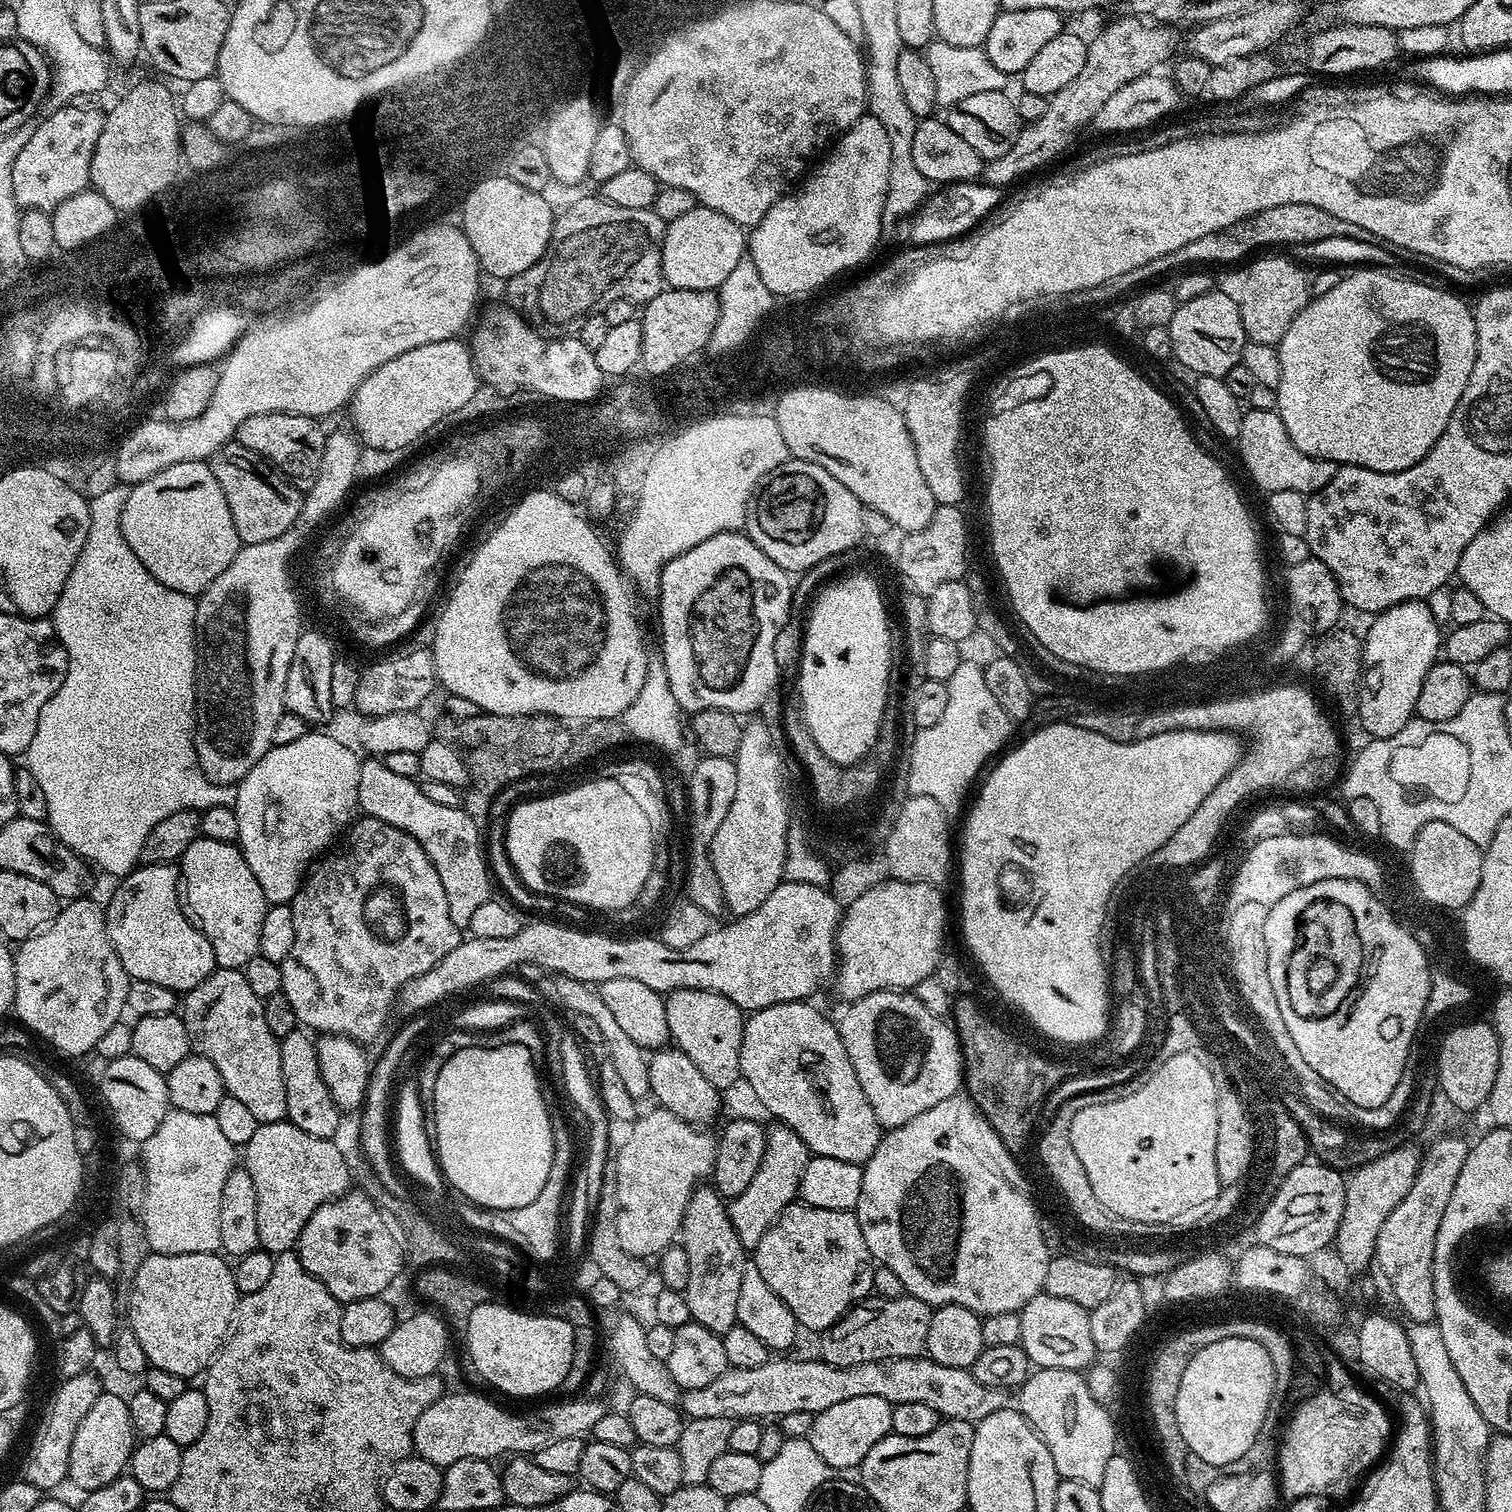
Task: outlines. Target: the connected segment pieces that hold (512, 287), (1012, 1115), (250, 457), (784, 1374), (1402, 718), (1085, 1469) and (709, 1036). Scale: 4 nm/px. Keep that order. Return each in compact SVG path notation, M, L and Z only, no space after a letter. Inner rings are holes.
M599 194L584 196L569 208L555 213L546 255L538 258L530 270L507 280L507 303L513 309L523 310L529 317L541 316L548 324L572 325L585 316L603 313L604 308L615 300L631 300L633 304L643 306L666 287L662 274L665 227L665 220L658 218L651 208L614 206L614 202L606 202Z
M962 998L962 1000L957 999L955 1003L953 1003L952 1010L950 1013L951 1019L954 1021L954 1031L956 1033L957 1038L960 1040L960 1054L964 1058L964 1078L962 1081L963 1087L966 1089L966 1094L973 1100L976 1104L976 1108L980 1111L980 1113L986 1118L986 1122L994 1128L997 1132L999 1138L1001 1138L1002 1142L1005 1144L1006 1150L1015 1154L1018 1149L1021 1148L1024 1143L1025 1136L1028 1134L1029 1124L1032 1124L1032 1118L1044 1111L1044 1100L1052 1091L1056 1088L1056 1068L1052 1068L1052 1065L1056 1062L1055 1059L1052 1058L1042 1058L1038 1053L1035 1052L1032 1048L1027 1048L1026 1045L1023 1044L1020 1040L1015 1040L1013 1033L1011 1031L1004 1031L1002 1029L992 1028L991 1025L985 1023L984 1019L981 1019L980 1014L973 1008L973 1003L968 998Z
M229 442L220 447L210 461L214 478L226 494L226 506L234 518L234 530L238 530L241 545L254 542L270 542L278 534L286 534L298 518L302 503L302 492L280 469L262 454L246 446Z
M927 1355L898 1358L897 1360L875 1360L849 1368L835 1368L822 1359L784 1360L788 1358L769 1358L762 1366L749 1368L729 1368L710 1386L698 1386L687 1389L678 1401L678 1407L688 1420L698 1418L727 1418L733 1422L741 1418L779 1418L786 1414L802 1414L803 1412L818 1413L830 1410L837 1402L846 1402L846 1398L886 1398L891 1404L902 1402L926 1402L926 1406L934 1406L942 1418L949 1420L965 1420L975 1425L976 1421L987 1418L998 1410L1009 1407L1010 1396L1005 1389L982 1386L978 1378L967 1368L958 1366L942 1366L929 1360Z
M1407 600L1398 606L1390 606L1385 612L1379 613L1376 620L1368 628L1368 633L1363 633L1363 670L1364 670L1364 697L1360 706L1358 719L1365 726L1372 728L1373 734L1378 738L1390 738L1402 730L1416 716L1416 703L1418 694L1422 690L1422 678L1437 663L1442 652L1441 621L1430 614L1430 606L1423 600Z
M1036 1368L1015 1393L1014 1404L1040 1435L1046 1450L1050 1450L1060 1479L1090 1482L1090 1486L1100 1487L1106 1462L1117 1455L1118 1429L1112 1421L1113 1413L1094 1402L1087 1379L1080 1372Z
M683 988L667 993L666 1026L671 1043L698 1066L698 1071L721 1090L727 1090L735 1080L741 1079L740 1055L745 1013L737 1004L717 992L701 988Z

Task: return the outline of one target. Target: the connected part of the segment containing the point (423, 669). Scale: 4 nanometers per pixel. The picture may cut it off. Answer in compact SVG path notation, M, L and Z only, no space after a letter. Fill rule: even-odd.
M427 647L412 648L409 652L400 652L397 656L388 656L385 660L376 660L367 669L361 671L358 678L358 690L354 693L355 711L361 712L361 717L381 716L382 714L402 714L403 712L414 712L423 709L428 695L437 691L438 681L436 679L436 663L431 651Z

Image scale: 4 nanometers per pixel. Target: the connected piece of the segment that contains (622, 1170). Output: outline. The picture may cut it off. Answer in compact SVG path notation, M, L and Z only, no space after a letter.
M653 1109L631 1125L632 1133L617 1150L614 1161L618 1242L622 1242L622 1250L641 1258L659 1257L679 1237L686 1202L698 1185L711 1177L716 1157L715 1135L707 1136L706 1131L670 1114L670 1110Z

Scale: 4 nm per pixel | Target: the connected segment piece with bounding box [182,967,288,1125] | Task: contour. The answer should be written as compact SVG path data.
M217 967L194 990L183 993L182 1019L192 1043L191 1051L218 1066L225 1093L246 1105L254 1113L257 1125L273 1124L287 1117L280 1040L270 1034L264 1001L250 990L250 982L246 982L241 969Z

